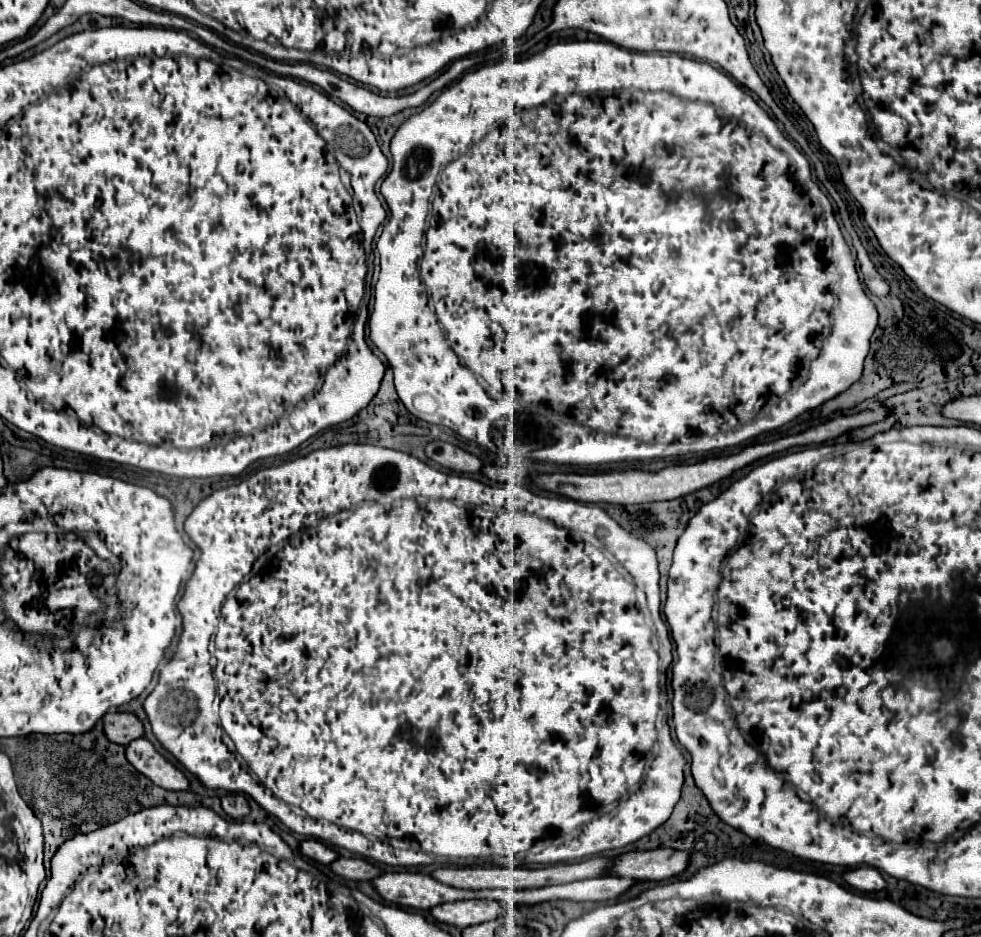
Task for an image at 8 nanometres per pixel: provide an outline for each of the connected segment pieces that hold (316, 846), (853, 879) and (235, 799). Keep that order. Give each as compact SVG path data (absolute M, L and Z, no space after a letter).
M315 839L301 841L299 851L301 851L303 855L307 855L309 859L313 859L313 861L317 861L317 863L323 863L323 865L331 863L333 859L337 859L337 853L335 853L335 851L331 851L329 847L321 845L321 843L319 843L319 841L315 841Z
M873 867L851 869L851 871L843 873L843 879L845 879L851 887L855 887L855 889L859 889L859 891L863 891L863 893L871 893L871 891L881 891L881 889L885 889L885 881L883 881L881 873L879 873L877 869L873 869Z
M229 793L229 795L221 797L221 807L233 819L243 819L245 815L249 815L247 799L243 795L237 795L237 793Z

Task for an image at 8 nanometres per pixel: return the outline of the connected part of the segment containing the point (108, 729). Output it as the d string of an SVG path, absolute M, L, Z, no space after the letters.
M105 713L103 719L103 731L105 731L105 737L113 743L129 743L131 739L139 739L143 737L143 725L141 721L131 715L131 713Z

